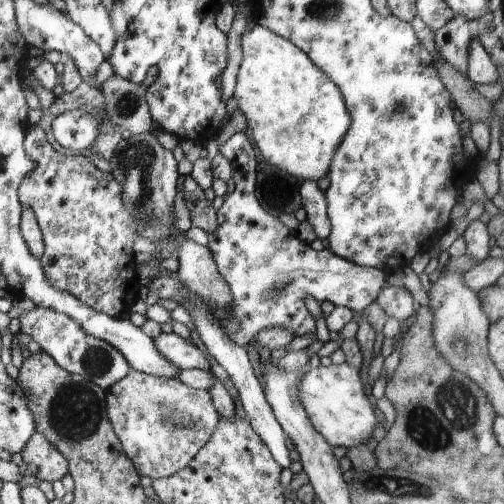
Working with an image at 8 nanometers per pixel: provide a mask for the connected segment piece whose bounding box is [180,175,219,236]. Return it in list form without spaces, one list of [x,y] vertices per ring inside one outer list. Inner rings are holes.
[[[191,175],[184,176],[184,182],[180,185],[183,190],[186,206],[192,216],[191,224],[202,228],[208,236],[213,235],[218,228],[217,212],[204,196],[203,188],[200,188]]]

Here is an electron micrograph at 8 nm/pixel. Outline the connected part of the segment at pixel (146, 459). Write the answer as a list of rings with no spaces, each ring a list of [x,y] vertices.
[[[131,369],[123,379],[115,382],[107,391],[109,392],[106,396],[106,400],[109,401],[109,420],[121,439],[125,455],[133,461],[134,468],[142,476],[148,476],[152,480],[175,475],[188,466],[212,438],[222,419],[220,413],[214,408],[210,392],[192,388],[178,378],[165,379]]]

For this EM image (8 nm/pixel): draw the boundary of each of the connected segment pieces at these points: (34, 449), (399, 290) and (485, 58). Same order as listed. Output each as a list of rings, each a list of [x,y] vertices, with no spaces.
[[[39,432],[30,437],[21,456],[26,462],[26,474],[36,476],[38,480],[54,482],[69,473],[69,464],[64,455]]]
[[[390,284],[380,291],[375,301],[389,317],[396,318],[400,323],[412,317],[418,307],[413,299],[413,294],[410,294],[405,288]]]
[[[471,40],[469,44],[467,77],[475,85],[493,85],[500,80],[498,70],[482,43]]]

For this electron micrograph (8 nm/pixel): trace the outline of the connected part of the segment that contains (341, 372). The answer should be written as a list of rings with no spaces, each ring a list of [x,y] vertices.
[[[344,362],[339,365],[331,363],[329,366],[323,367],[304,367],[304,374],[302,375],[299,384],[299,397],[301,398],[302,406],[307,412],[308,418],[314,425],[314,428],[326,439],[326,442],[334,448],[348,448],[360,447],[366,445],[366,442],[372,438],[372,430],[376,428],[376,412],[372,408],[372,404],[366,398],[362,380],[360,380],[360,369],[355,369],[348,363]]]

